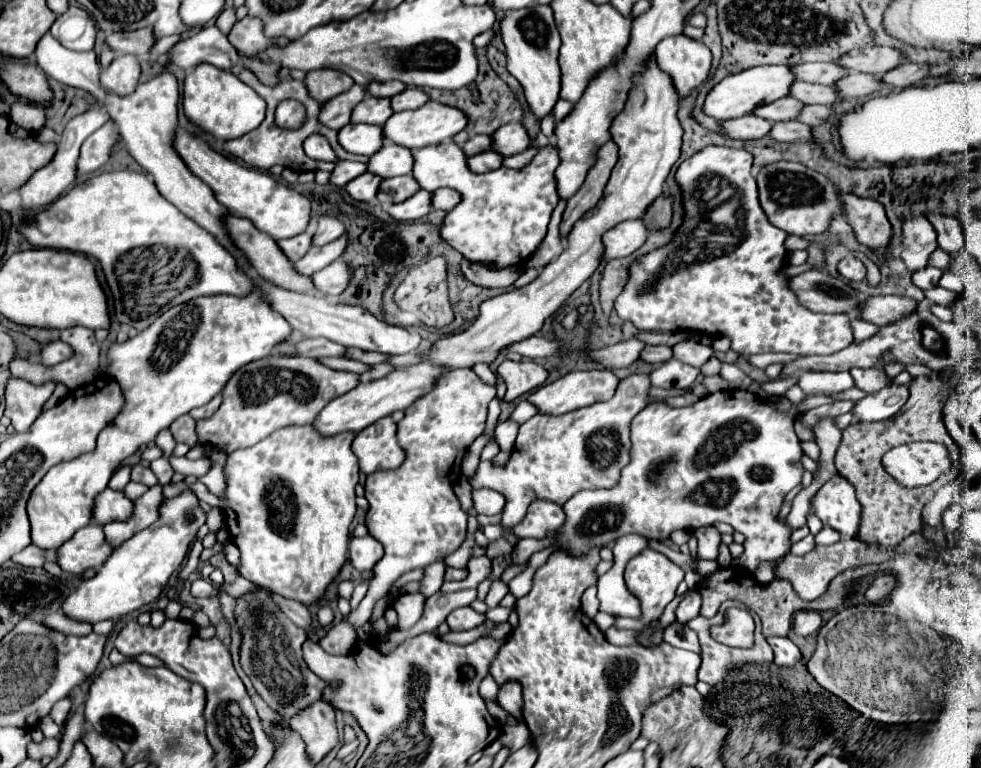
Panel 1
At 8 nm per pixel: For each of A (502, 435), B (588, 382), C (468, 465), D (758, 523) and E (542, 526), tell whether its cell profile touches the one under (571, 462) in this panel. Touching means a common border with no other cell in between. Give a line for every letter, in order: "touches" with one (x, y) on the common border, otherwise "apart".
A: touches (515, 438)
B: touches (583, 406)
C: touches (476, 470)
D: touches (622, 467)
E: touches (526, 514)

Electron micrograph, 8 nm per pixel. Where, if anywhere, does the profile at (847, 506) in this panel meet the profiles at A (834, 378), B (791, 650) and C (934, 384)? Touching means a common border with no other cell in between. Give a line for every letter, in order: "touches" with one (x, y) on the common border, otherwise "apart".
A: apart
B: apart
C: touches (856, 498)

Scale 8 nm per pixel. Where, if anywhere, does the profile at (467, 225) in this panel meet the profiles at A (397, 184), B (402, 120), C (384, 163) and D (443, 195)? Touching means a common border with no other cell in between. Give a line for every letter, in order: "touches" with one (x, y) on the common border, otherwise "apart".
A: touches (416, 180)
B: touches (431, 144)
C: touches (413, 162)
D: touches (455, 191)

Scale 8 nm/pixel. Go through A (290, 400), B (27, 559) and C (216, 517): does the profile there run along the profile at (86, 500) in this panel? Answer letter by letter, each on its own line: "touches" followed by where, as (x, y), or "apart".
A: touches (241, 367)
B: touches (43, 547)
C: apart

